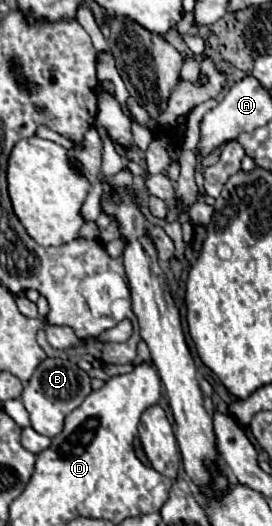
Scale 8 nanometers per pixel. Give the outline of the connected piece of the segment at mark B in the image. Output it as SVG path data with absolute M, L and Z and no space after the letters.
M44 359L32 379L24 385L24 391L22 391L22 403L26 407L26 411L30 413L30 423L32 427L46 435L46 437L56 437L60 431L62 431L62 425L64 425L64 417L76 409L84 399L86 395L90 393L90 377L86 371L82 371L74 361L70 359Z

